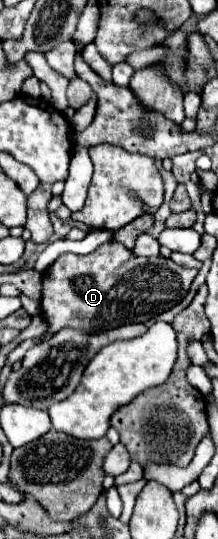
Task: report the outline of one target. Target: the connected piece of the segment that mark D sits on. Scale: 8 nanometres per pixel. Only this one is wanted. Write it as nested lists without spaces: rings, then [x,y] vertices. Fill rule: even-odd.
[[[117,241],[101,245],[101,249],[89,255],[67,253],[43,273],[41,315],[49,323],[49,329],[41,335],[41,341],[47,341],[59,329],[65,329],[65,327],[81,329],[85,333],[101,333],[101,331],[109,331],[109,329],[129,325],[129,323],[145,323],[153,319],[155,315],[175,307],[189,293],[189,287],[195,275],[197,275],[197,269],[179,267],[177,263],[165,257],[149,257],[149,259],[137,257],[129,249],[119,245]]]

